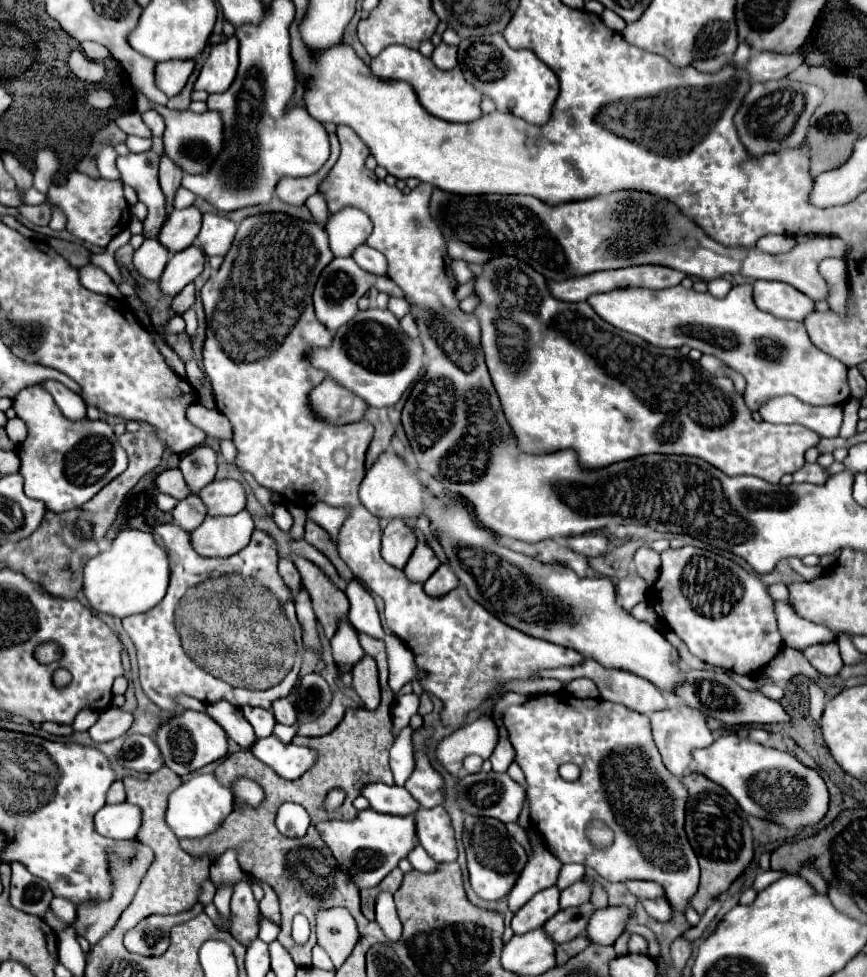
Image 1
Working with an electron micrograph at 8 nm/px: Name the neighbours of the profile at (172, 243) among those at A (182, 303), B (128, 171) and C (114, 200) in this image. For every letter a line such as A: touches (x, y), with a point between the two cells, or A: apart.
A: apart
B: touches (162, 225)
C: apart

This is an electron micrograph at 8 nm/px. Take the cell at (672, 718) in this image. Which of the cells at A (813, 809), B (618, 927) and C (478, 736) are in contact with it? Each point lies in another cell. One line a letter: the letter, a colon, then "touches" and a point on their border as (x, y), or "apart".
A: touches (697, 748)
B: apart
C: apart

